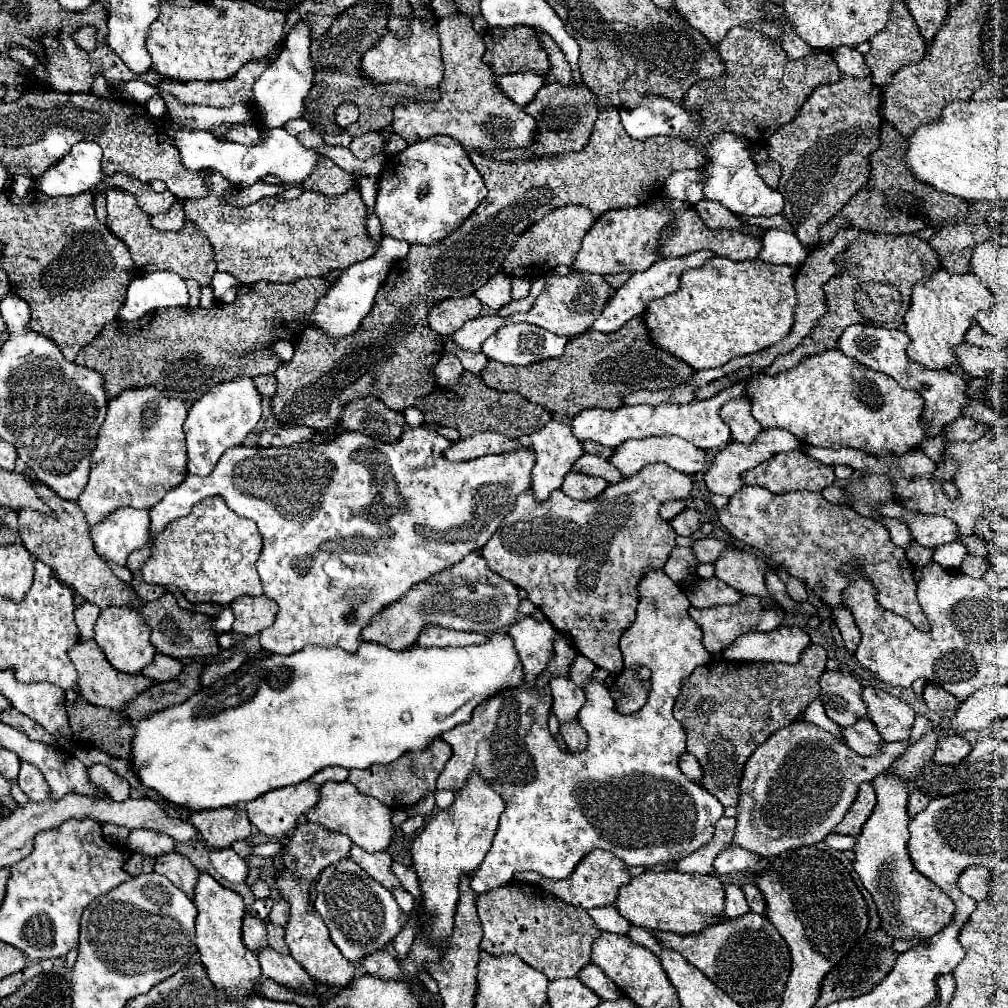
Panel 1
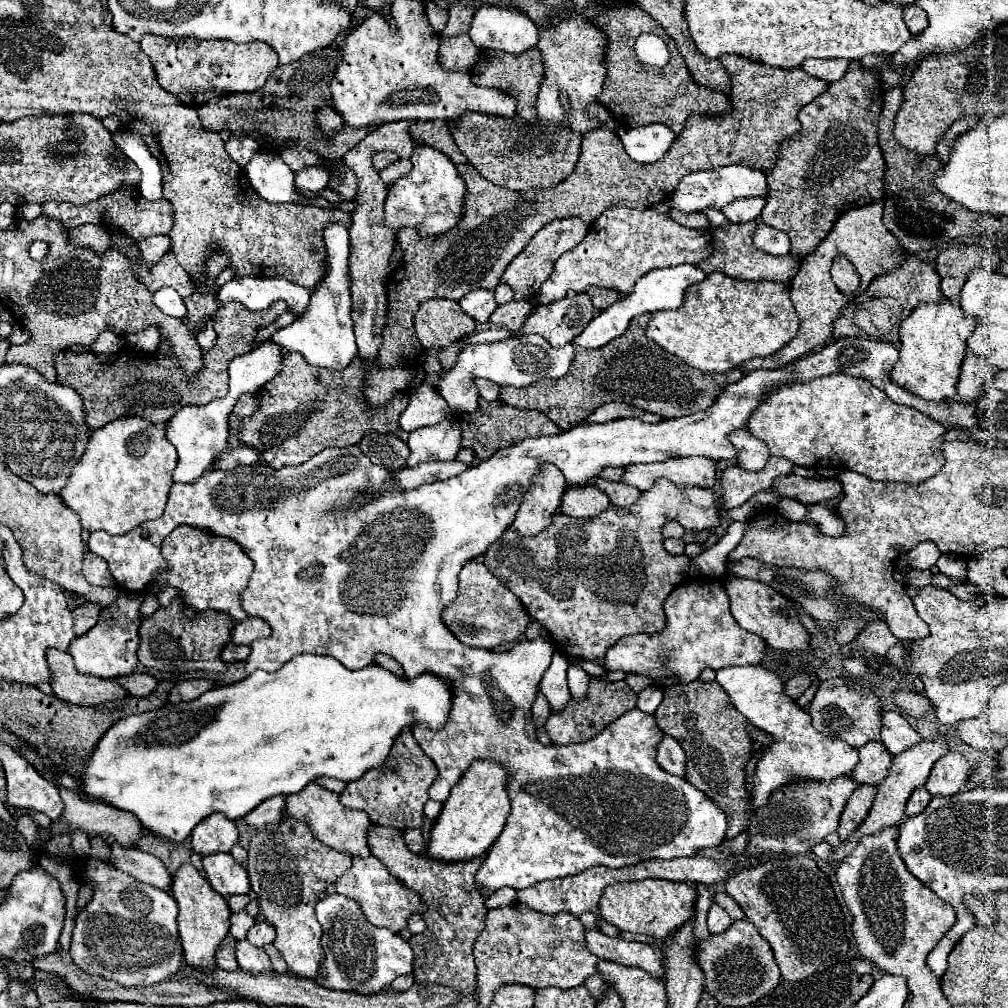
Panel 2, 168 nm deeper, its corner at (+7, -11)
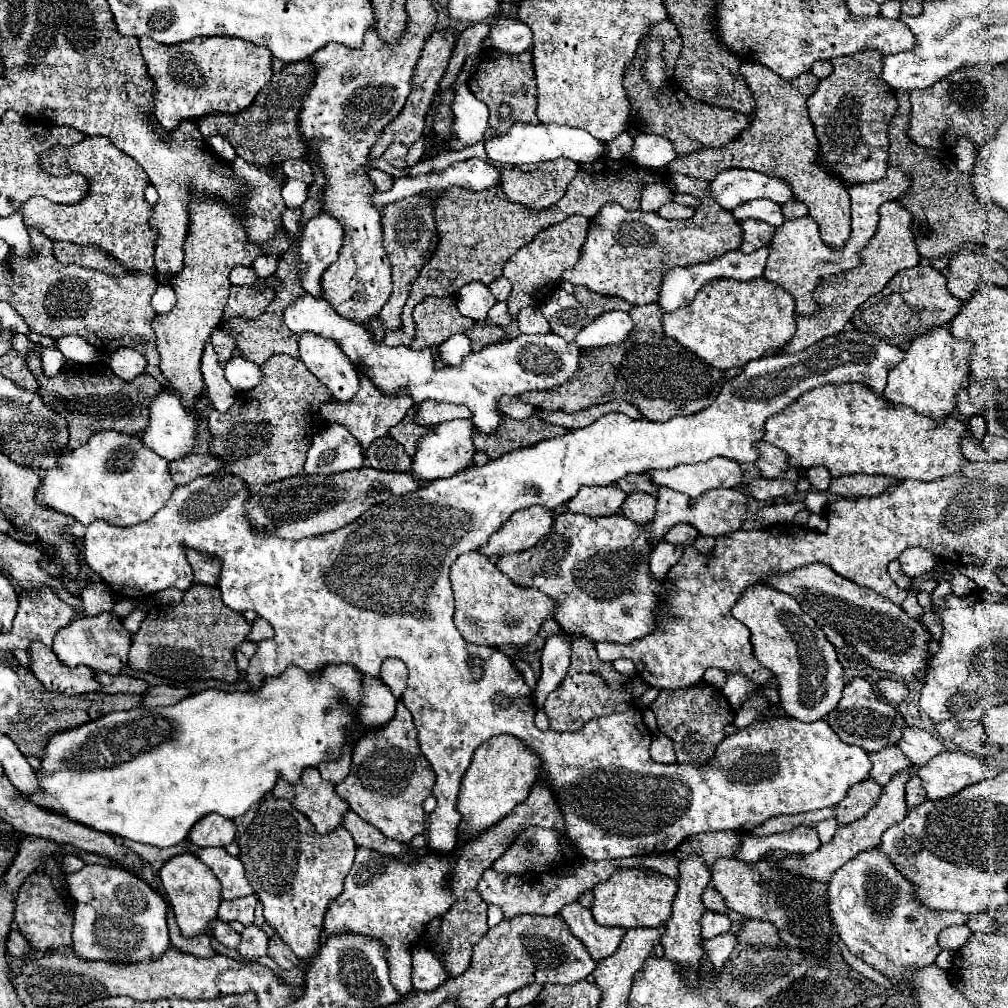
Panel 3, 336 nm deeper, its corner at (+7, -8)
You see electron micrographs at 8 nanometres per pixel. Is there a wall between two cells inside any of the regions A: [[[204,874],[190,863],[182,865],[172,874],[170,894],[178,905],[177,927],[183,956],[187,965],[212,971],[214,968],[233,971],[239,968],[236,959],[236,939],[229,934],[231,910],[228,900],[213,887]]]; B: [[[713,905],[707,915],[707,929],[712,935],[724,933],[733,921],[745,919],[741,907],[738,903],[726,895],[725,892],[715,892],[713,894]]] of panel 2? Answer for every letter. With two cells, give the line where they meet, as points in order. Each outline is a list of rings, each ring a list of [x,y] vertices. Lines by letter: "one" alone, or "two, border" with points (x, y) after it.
A: two, border (228, 934), (220, 941), (213, 955), (213, 962), (217, 967)
B: two, border (713, 903), (720, 906), (732, 921)

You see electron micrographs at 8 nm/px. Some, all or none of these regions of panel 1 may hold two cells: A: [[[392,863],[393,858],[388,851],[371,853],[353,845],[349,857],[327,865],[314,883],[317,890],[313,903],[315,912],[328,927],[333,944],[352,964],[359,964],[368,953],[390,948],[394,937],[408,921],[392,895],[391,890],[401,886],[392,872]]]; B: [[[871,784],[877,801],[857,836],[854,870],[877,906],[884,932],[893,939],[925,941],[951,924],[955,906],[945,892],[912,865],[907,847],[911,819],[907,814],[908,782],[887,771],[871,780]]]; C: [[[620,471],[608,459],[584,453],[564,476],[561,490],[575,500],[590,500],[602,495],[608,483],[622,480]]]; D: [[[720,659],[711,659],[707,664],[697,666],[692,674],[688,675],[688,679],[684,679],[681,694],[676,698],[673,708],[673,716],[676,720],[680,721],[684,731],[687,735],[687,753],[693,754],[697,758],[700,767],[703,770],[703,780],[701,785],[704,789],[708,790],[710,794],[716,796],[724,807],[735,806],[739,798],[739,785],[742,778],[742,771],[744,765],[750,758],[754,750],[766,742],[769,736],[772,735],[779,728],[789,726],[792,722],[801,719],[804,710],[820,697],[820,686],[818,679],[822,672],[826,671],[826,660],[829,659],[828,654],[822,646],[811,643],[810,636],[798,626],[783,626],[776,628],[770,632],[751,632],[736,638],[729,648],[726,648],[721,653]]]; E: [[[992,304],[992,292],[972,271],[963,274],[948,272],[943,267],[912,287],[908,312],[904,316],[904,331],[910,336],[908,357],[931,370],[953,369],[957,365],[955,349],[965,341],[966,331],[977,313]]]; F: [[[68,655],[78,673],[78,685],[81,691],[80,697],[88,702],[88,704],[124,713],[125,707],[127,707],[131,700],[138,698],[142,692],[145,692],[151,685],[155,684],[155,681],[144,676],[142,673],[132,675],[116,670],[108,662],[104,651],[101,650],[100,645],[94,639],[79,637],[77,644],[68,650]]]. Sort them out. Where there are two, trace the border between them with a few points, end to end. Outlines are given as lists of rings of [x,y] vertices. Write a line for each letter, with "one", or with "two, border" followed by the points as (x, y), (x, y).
A: two, border (348, 857), (353, 859), (369, 875), (390, 891)
B: one
C: two, border (571, 471), (603, 477), (609, 482)
D: two, border (811, 643), (800, 653), (795, 664), (721, 658)
E: one
F: one

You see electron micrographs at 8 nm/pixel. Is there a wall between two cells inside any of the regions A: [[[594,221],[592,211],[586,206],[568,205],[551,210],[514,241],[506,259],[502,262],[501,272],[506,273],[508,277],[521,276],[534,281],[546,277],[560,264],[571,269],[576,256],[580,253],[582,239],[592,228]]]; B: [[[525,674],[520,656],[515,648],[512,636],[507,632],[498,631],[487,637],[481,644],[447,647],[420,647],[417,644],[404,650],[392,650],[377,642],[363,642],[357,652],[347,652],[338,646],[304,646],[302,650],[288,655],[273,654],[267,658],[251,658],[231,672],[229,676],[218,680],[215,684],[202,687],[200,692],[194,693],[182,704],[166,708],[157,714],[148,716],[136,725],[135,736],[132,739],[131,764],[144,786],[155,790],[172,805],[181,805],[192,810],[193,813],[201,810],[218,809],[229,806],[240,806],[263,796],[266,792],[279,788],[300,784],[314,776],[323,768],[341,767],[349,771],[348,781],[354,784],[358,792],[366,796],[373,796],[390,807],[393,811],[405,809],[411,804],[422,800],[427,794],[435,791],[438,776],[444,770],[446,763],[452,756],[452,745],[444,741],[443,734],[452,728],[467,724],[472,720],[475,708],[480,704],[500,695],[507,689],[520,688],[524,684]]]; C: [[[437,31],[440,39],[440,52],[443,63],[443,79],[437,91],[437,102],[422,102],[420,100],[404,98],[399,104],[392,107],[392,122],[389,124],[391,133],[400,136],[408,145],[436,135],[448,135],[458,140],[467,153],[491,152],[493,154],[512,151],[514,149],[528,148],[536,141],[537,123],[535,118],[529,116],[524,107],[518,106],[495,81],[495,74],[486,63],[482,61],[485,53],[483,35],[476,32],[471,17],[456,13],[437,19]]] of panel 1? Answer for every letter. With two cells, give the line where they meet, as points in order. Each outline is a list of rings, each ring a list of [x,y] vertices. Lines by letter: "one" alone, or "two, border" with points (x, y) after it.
A: one
B: two, border (442, 737), (437, 738), (422, 751), (408, 751), (389, 763), (348, 770)
C: one

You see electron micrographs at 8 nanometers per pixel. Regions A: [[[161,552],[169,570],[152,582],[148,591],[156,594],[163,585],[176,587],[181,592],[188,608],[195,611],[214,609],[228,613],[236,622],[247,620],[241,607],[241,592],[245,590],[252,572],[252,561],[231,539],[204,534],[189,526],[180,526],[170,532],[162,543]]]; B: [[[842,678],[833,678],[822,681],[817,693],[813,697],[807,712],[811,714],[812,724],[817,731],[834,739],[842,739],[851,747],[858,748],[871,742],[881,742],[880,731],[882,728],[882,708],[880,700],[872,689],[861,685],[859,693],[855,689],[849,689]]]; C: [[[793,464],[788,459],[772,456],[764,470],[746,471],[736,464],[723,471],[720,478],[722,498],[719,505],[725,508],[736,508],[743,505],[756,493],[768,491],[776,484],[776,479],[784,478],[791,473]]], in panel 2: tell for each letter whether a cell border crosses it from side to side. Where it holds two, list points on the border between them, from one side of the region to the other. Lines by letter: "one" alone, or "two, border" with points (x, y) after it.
A: one
B: one
C: one

